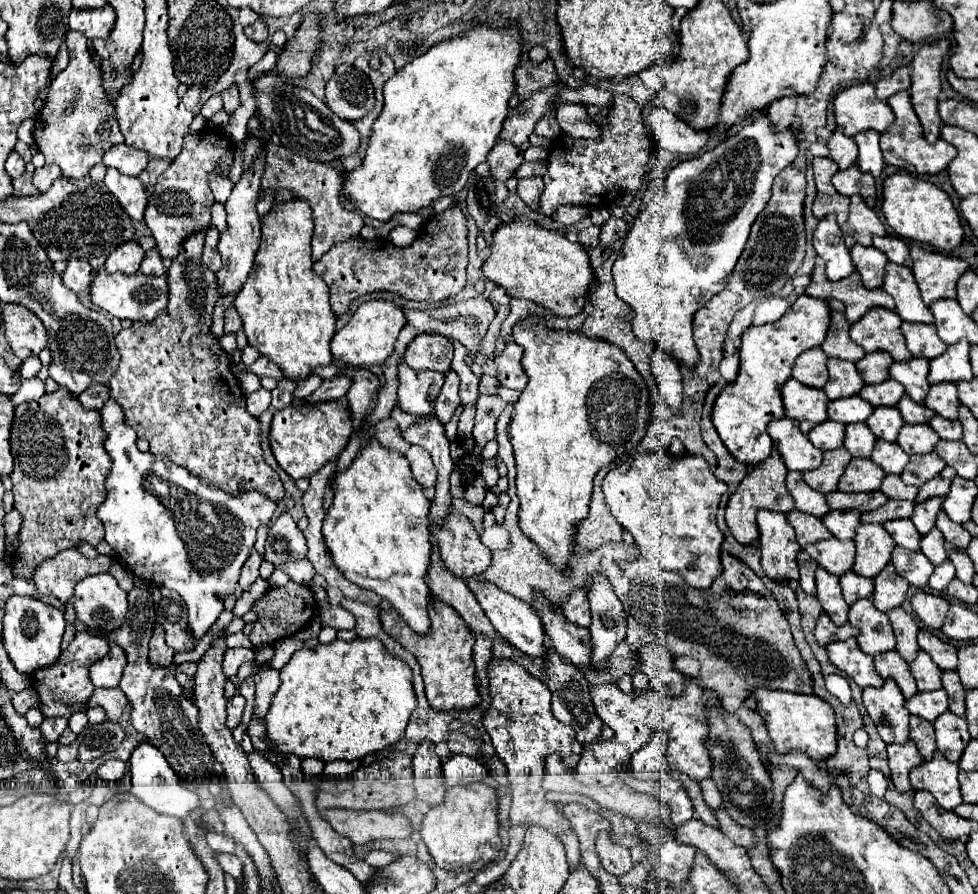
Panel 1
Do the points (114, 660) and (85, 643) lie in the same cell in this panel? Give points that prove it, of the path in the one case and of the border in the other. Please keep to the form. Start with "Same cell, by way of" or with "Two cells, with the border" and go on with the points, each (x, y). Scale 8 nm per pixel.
Two cells, with the border (95, 688), (89, 677), (90, 666), (92, 666), (94, 662), (100, 660), (100, 658), (103, 658), (106, 654), (108, 654), (112, 642)

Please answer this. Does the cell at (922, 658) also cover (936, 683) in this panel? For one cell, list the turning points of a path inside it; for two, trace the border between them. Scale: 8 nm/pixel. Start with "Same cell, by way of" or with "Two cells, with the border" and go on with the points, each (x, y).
Same cell, by way of (925, 671)

